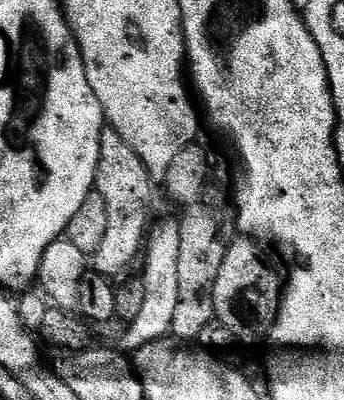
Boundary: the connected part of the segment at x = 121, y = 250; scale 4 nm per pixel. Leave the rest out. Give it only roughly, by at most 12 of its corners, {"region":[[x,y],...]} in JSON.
{"region":[[103,129],[94,185],[108,229],[92,256],[113,279],[139,261],[152,222],[144,160]]}

